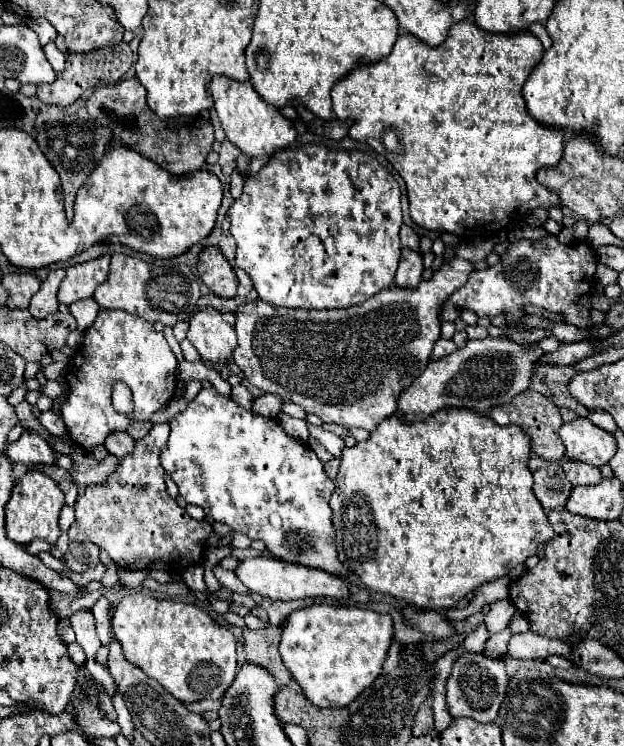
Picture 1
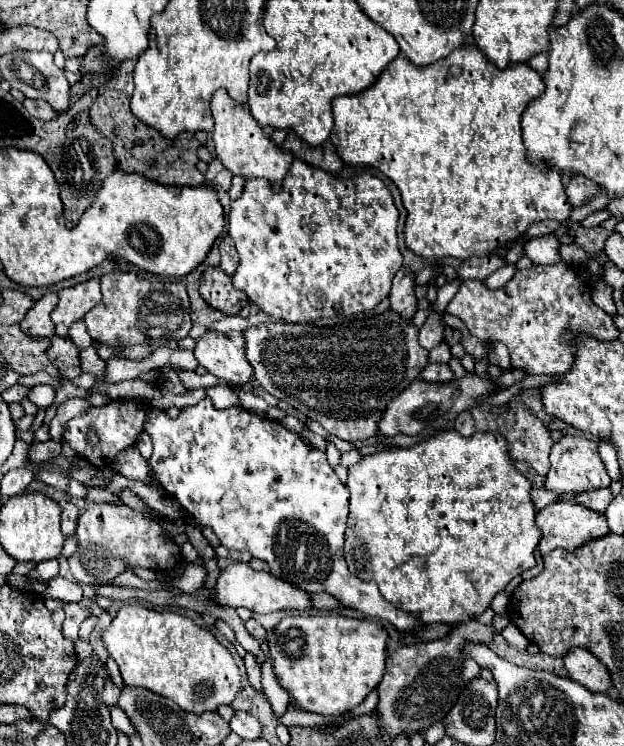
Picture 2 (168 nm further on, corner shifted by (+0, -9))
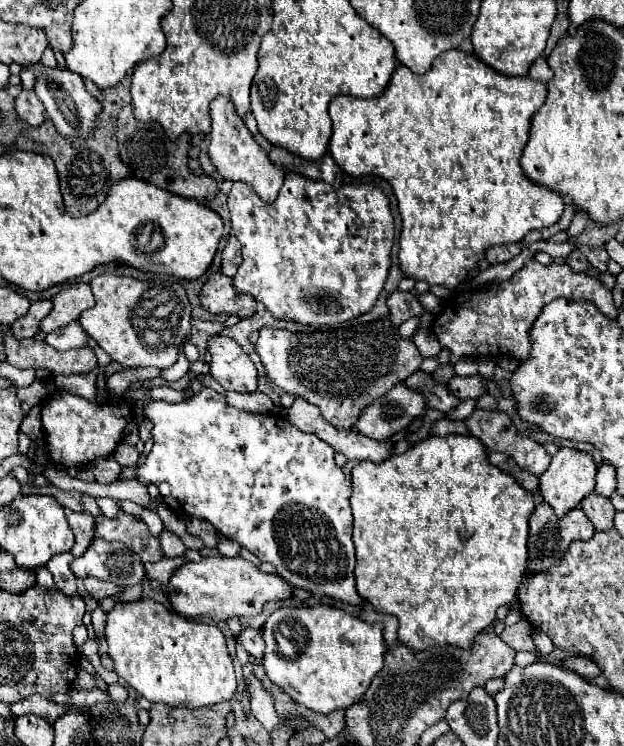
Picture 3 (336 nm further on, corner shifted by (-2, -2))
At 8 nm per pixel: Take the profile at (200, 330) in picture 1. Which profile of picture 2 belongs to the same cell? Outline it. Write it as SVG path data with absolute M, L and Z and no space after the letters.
M205 332L197 340L195 358L209 374L233 384L235 388L241 388L253 376L245 352L221 332Z

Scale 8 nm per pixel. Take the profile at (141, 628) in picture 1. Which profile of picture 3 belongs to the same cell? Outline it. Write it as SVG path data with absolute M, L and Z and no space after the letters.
M139 599L129 603L117 603L107 613L105 639L109 645L109 655L115 661L115 673L127 681L137 695L175 707L211 707L221 701L229 701L237 691L237 681L233 673L233 661L227 651L225 637L217 625L189 621L153 599Z

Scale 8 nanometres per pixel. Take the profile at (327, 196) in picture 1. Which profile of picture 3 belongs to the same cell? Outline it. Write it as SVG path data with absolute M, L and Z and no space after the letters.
M291 171L291 173L287 173L285 183L279 191L279 197L273 203L263 203L263 199L259 199L259 195L255 195L255 191L251 191L251 187L247 187L247 183L233 183L233 189L229 193L229 213L231 213L231 225L233 225L231 233L243 245L243 263L239 265L239 271L233 277L233 285L239 293L253 295L255 301L263 303L273 313L273 317L297 321L303 325L337 325L337 323L343 323L347 319L353 319L357 315L367 313L375 305L375 301L377 301L377 297L387 281L387 275L389 275L391 247L393 247L393 239L395 239L395 223L393 223L389 199L379 185L359 183L359 185L343 185L343 187L335 189L333 185L329 185L325 181L313 181L313 179L303 177L301 173Z

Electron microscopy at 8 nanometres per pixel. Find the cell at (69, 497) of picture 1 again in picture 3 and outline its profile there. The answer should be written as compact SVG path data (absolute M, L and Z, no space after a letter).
M71 511L67 515L67 521L69 521L69 527L71 527L73 535L75 535L75 545L73 545L71 553L75 557L79 557L79 555L85 553L85 549L91 543L91 539L95 537L95 533L93 533L93 525L95 523L93 523L89 513L81 513L81 511Z

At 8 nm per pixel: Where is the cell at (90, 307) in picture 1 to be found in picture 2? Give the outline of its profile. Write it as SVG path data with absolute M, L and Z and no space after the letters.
M83 320L75 322L73 326L69 326L69 332L67 332L67 336L73 340L73 344L75 344L79 350L83 350L83 348L89 348L89 346L93 344L93 340L89 338L89 332L85 330L85 322L83 322Z

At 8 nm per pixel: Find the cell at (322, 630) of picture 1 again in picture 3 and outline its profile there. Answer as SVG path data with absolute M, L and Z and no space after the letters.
M281 607L263 625L265 671L299 705L317 713L347 709L367 691L371 679L383 669L383 625L357 619L343 609Z

